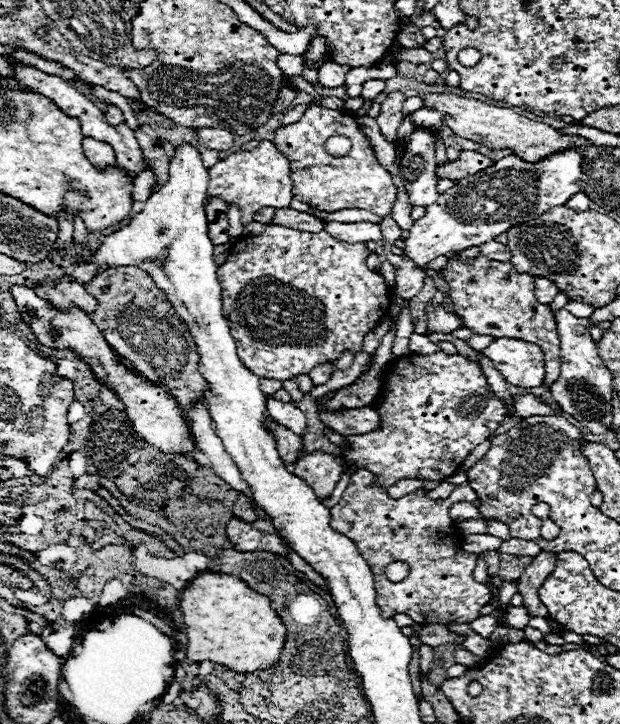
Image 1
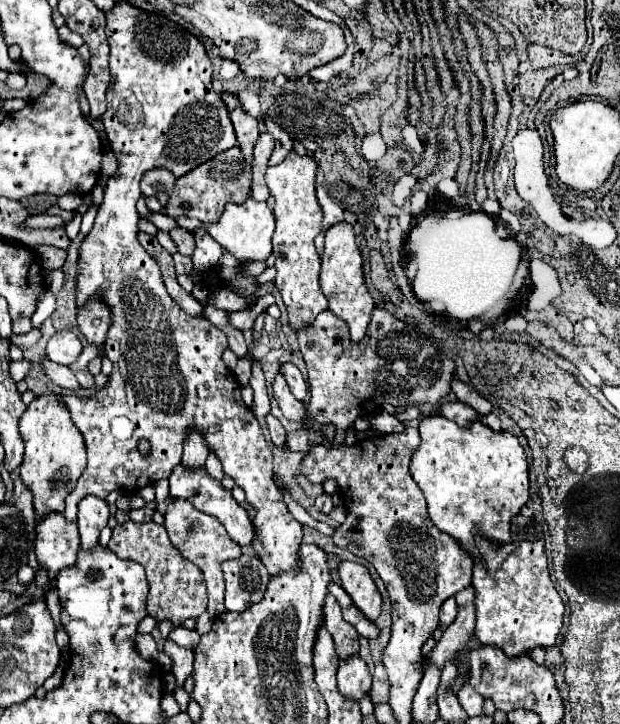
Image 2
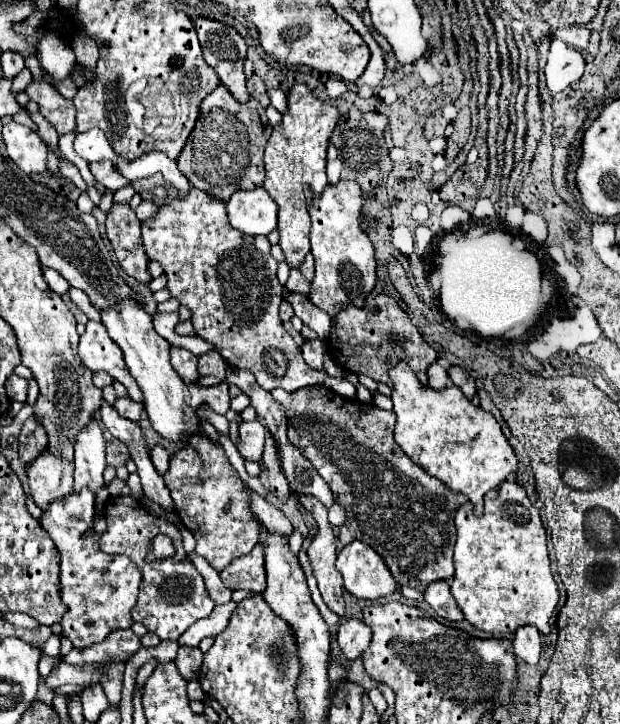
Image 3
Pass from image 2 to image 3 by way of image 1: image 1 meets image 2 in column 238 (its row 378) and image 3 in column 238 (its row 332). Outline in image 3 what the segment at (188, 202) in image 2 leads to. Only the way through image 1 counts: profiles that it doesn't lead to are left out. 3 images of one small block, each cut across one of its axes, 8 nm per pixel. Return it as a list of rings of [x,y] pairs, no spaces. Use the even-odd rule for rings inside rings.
[[[222,84],[206,96],[200,106],[200,118],[186,142],[182,154],[178,156],[178,170],[188,178],[188,182],[204,190],[210,196],[226,202],[238,190],[252,190],[264,182],[264,148],[272,134],[266,112],[258,100],[250,98],[246,104],[238,104]]]

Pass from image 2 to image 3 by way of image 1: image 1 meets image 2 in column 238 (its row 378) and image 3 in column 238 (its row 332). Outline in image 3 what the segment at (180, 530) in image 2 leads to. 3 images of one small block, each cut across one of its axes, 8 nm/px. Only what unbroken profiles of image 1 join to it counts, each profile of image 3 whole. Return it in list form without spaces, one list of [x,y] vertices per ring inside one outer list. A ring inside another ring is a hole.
[[[200,436],[194,448],[182,448],[174,454],[164,482],[172,494],[178,518],[196,538],[194,552],[204,556],[212,568],[220,572],[258,544],[258,528],[250,524],[254,512],[250,512],[250,504],[246,504],[246,492],[242,494],[244,482],[228,462],[222,446],[210,444],[206,436]],[[194,448],[198,448],[198,456],[194,456]]]

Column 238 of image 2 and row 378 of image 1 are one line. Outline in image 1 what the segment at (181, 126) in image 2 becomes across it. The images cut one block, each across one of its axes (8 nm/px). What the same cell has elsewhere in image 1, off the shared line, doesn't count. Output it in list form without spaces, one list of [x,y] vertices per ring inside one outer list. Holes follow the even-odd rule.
[[[444,352],[430,356],[408,354],[400,358],[400,362],[394,360],[388,366],[388,374],[384,374],[384,384],[374,408],[380,412],[380,420],[384,420],[380,432],[348,436],[348,440],[352,440],[352,450],[342,452],[342,456],[348,464],[354,462],[358,468],[376,472],[376,480],[380,480],[384,488],[402,478],[442,480],[452,476],[470,450],[490,438],[508,416],[558,416],[558,412],[536,394],[516,396],[510,414],[506,404],[490,390],[476,362]]]

